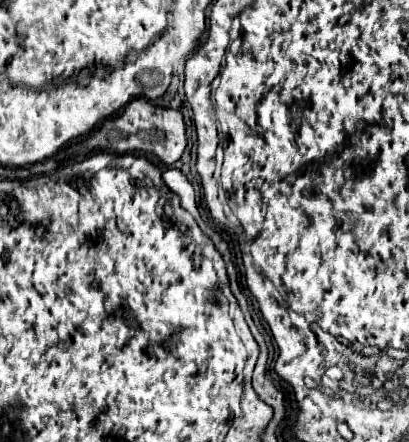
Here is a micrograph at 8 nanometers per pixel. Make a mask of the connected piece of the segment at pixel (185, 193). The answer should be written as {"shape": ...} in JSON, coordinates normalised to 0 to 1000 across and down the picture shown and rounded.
{"shape":[[[411,380],[411,385],[401,385],[396,407],[401,407],[401,416],[406,416],[421,434],[430,434],[430,439],[440,443],[450,471],[465,475],[465,462],[479,462],[474,425],[469,425],[469,416],[455,407],[455,398],[450,398],[440,385],[430,385],[430,380]]]}

